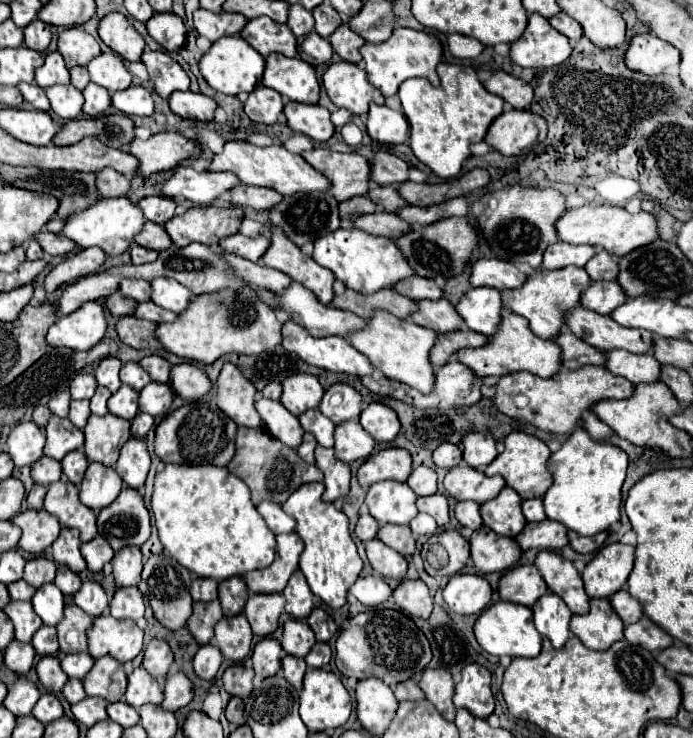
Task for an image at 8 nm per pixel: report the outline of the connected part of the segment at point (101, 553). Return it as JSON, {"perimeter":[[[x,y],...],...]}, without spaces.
{"perimeter":[[[94,537],[92,541],[82,543],[82,557],[86,559],[90,571],[102,571],[104,563],[108,563],[114,557],[114,551],[106,539]]]}

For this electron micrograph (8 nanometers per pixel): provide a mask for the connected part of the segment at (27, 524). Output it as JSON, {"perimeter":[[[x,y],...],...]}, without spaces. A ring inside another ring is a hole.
{"perimeter":[[[26,509],[12,519],[22,529],[20,547],[32,555],[40,555],[48,545],[52,545],[60,533],[60,523],[54,515],[40,509]]]}

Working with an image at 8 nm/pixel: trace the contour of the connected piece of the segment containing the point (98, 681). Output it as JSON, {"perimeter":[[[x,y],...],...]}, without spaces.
{"perimeter":[[[100,657],[94,661],[92,671],[84,677],[84,689],[86,695],[96,695],[106,699],[108,703],[112,701],[122,701],[126,693],[126,673],[120,661],[112,657]]]}

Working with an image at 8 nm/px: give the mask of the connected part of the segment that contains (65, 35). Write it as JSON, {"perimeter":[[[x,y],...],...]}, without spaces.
{"perimeter":[[[72,27],[72,29],[64,29],[58,35],[58,51],[64,57],[66,67],[70,69],[76,65],[88,65],[94,57],[100,55],[100,45],[84,29]]]}

